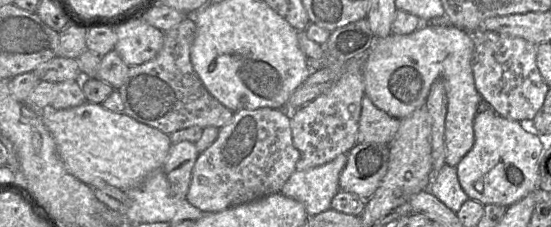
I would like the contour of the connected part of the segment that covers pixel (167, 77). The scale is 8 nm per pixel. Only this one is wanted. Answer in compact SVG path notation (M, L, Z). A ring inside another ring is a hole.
M186 16L178 25L164 32L163 47L155 58L129 68L125 82L117 89L124 104L123 113L167 135L192 126L198 126L202 129L206 127L217 127L220 129L232 120L234 112L222 105L207 91L194 71L191 62L191 48L196 32L197 26L194 16Z

